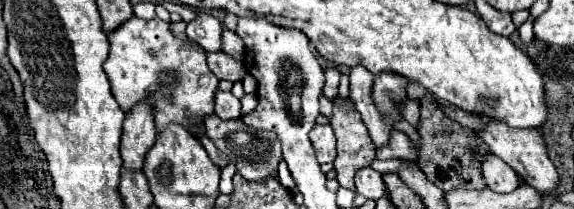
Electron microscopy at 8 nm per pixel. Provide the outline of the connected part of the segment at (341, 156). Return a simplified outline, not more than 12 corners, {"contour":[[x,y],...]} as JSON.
{"contour":[[334,100],[334,168],[354,190],[356,170],[376,160],[376,146],[358,110]]}

